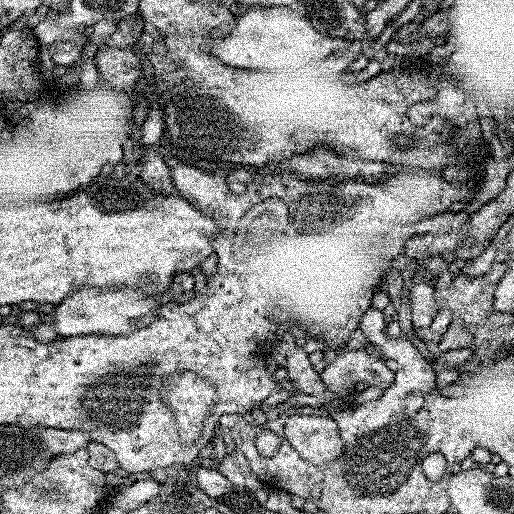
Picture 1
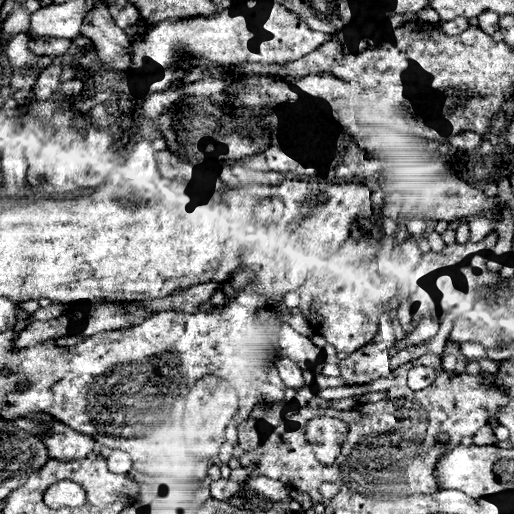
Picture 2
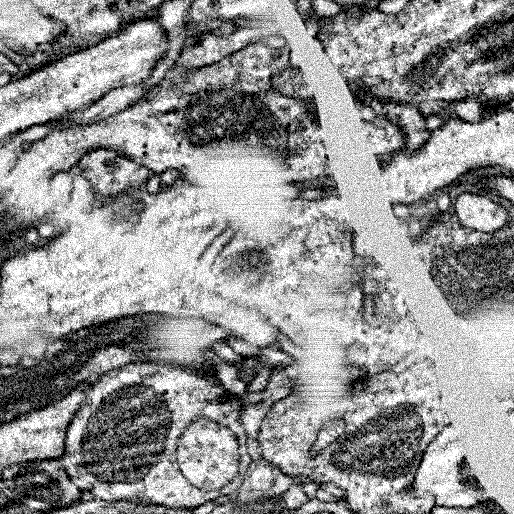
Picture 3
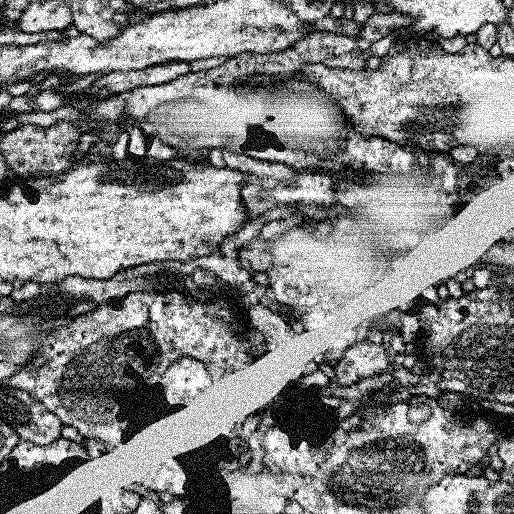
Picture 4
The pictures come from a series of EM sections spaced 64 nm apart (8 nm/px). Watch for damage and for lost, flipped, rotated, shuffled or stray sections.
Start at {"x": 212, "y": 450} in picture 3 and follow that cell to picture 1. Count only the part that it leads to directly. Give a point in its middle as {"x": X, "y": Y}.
{"x": 183, "y": 392}

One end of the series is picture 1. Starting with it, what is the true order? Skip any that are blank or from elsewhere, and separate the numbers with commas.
1, 2, 4, 3

